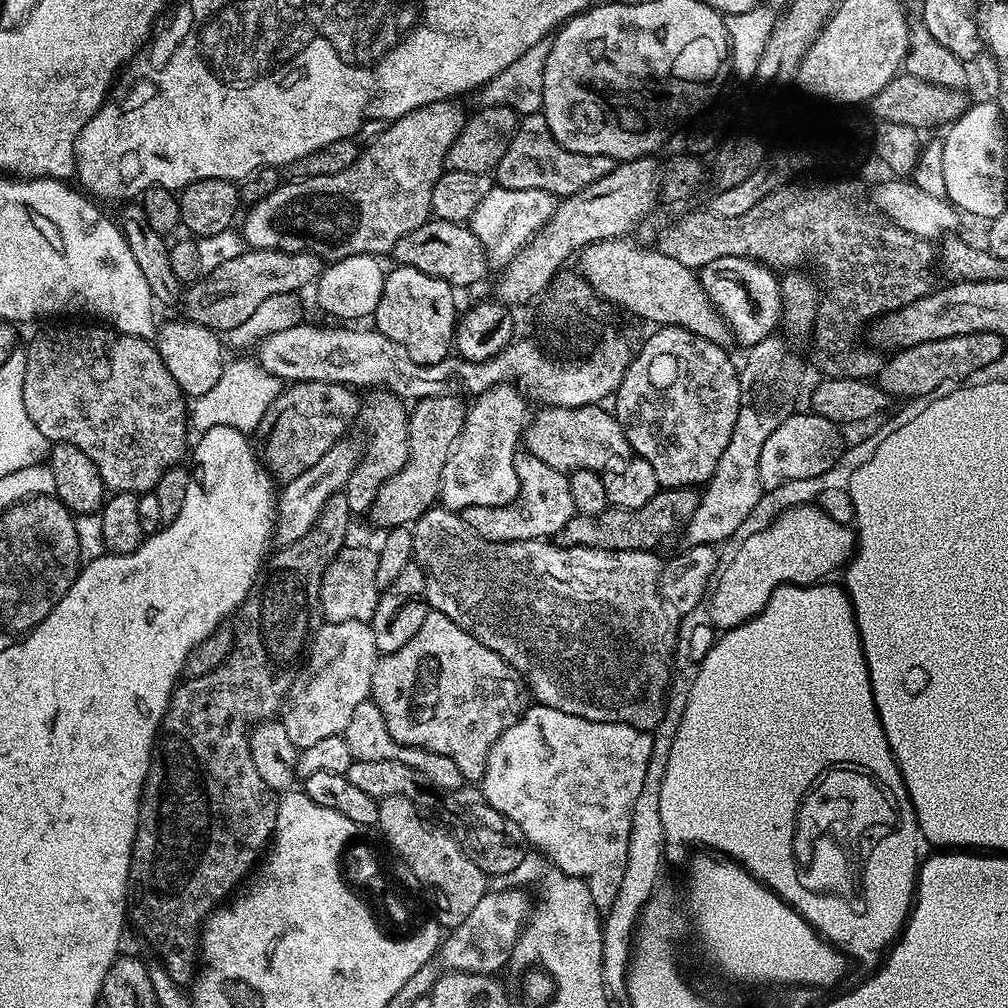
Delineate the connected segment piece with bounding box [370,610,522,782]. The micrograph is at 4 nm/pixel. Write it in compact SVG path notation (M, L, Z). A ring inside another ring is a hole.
M432 610L429 611L426 622L422 622L422 630L418 630L418 634L414 634L414 638L410 638L410 642L406 642L406 646L402 646L402 650L394 650L393 652L381 655L377 659L370 698L382 710L382 716L386 718L388 729L394 734L394 738L398 742L402 742L408 746L425 748L438 754L446 754L450 758L454 758L454 762L458 762L458 770L462 770L465 781L472 782L472 780L476 780L476 782L480 782L484 779L486 762L488 761L488 755L494 746L494 742L504 733L505 728L509 724L514 723L518 718L518 708L516 712L516 695L519 694L520 688L522 692L522 681L520 677L516 675L516 671L502 657L494 654L494 650L482 646L482 642L478 642L478 638L474 638L469 632L462 630L462 626L458 626L453 620L446 618L446 614Z

